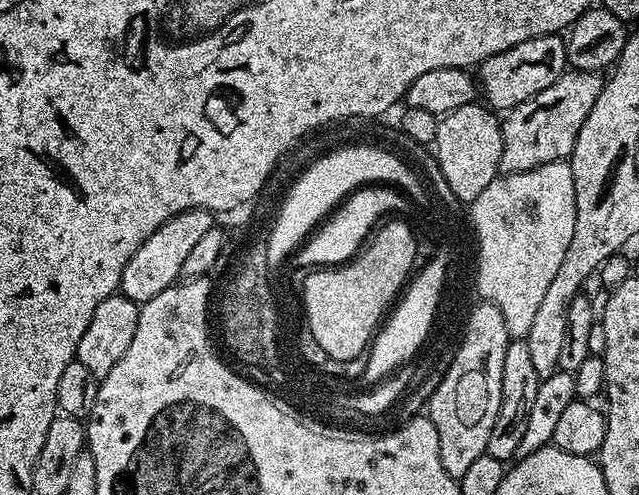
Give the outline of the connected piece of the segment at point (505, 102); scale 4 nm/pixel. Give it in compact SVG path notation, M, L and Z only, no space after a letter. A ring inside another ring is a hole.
M562 35L529 38L529 42L517 42L517 46L509 46L509 50L493 54L493 58L485 58L477 68L477 84L482 99L492 109L510 110L533 98L533 94L541 94L545 86L553 86L568 68L567 41Z

